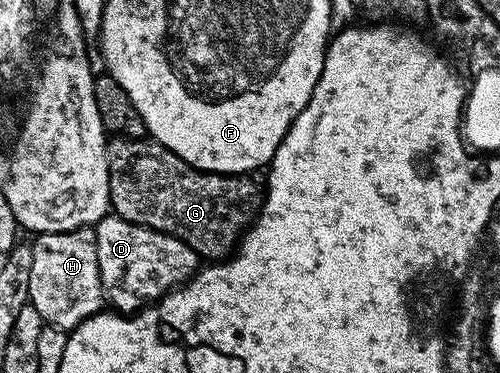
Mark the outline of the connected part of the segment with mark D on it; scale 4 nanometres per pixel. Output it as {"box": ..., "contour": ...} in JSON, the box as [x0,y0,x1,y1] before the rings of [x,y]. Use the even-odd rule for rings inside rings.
{"box":[95,215,199,315],"contour":[[[107,215],[97,222],[95,232],[101,289],[105,292],[105,301],[122,314],[133,315],[146,303],[156,303],[169,290],[184,285],[199,268],[198,255],[187,243],[142,225],[132,225],[122,217]],[[116,281],[126,281],[129,285],[137,281],[137,285],[117,289]]]}

